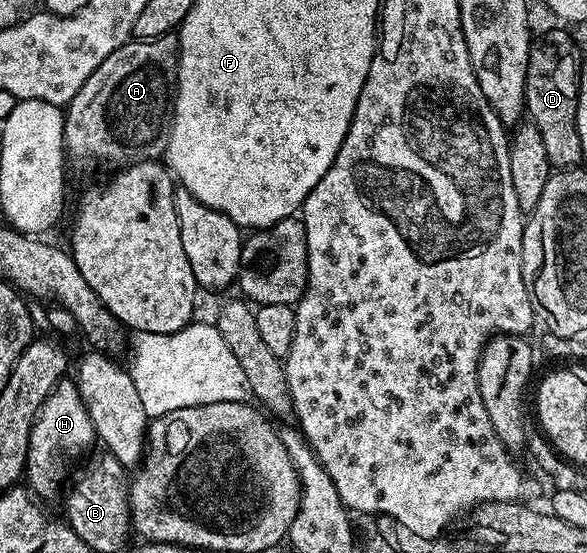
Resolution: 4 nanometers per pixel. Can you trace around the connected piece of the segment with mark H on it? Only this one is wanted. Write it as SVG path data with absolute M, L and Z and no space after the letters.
M70 378L60 380L49 398L45 398L29 434L25 480L30 491L44 501L53 499L67 472L67 456L84 455L88 451L85 442L94 445L96 440L93 418L89 418L89 410L83 405L78 383Z

